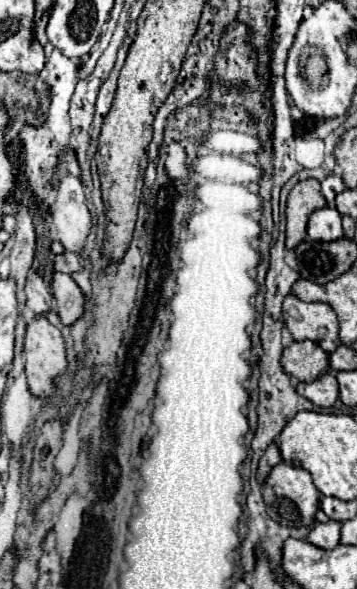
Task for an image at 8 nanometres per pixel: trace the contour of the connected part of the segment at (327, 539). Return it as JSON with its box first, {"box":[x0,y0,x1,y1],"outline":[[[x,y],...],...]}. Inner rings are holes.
{"box":[308,519,340,549],"outline":[[[330,519],[328,523],[314,523],[308,541],[322,549],[334,549],[340,543],[340,523]]]}

